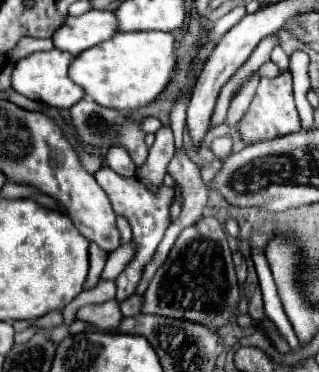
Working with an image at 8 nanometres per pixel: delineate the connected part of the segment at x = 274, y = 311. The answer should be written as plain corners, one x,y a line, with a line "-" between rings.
255,250
253,252
253,262
255,262
255,268
257,268
257,274
259,274
259,282
261,282
261,290
263,290
263,302
265,302
265,314
269,316
269,320
275,322
275,326
279,328
279,332
289,340
289,346
291,348
297,348
299,340
293,332
293,326
287,318
287,314
283,312
283,306
281,306
281,300
279,300
279,294
277,294
277,286
273,282
273,274
269,270
269,264
267,264
267,258

